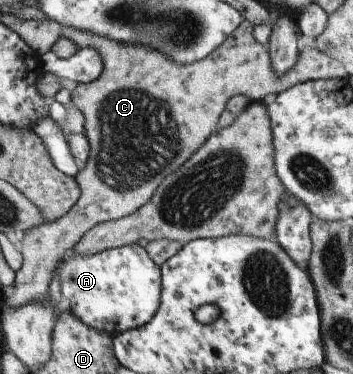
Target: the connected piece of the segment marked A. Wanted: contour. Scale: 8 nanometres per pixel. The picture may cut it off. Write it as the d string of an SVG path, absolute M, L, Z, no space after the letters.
M137 243L127 244L116 248L106 249L92 256L80 256L67 252L62 258L63 262L55 264L54 276L58 278L58 286L62 296L70 302L70 313L74 314L82 324L102 330L110 334L112 339L122 331L138 328L146 324L156 314L160 302L161 274L158 266L148 258L146 251Z

